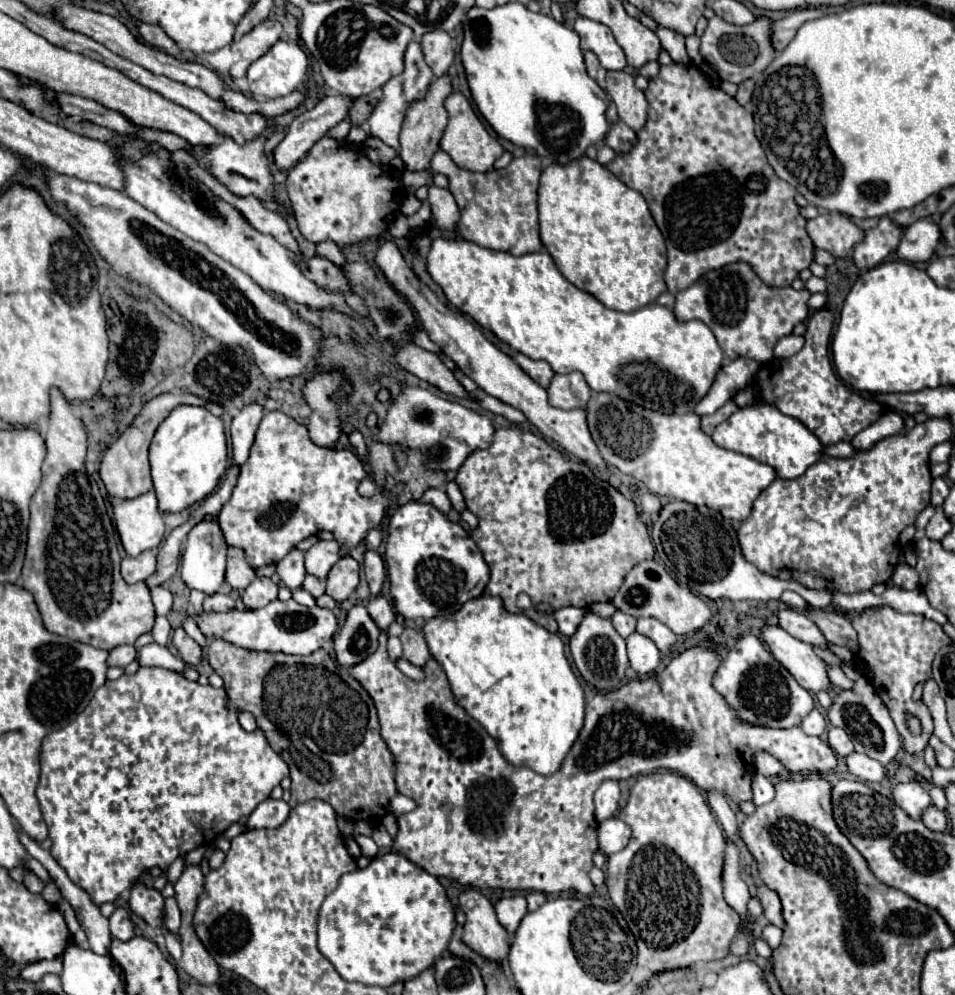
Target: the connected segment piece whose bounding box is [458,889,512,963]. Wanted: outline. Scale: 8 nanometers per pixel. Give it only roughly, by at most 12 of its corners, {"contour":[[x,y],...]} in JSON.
{"contour":[[478,889],[458,901],[466,913],[462,941],[502,963],[512,937]]}

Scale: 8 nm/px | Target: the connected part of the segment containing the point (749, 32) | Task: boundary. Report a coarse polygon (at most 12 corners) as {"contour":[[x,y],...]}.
{"contour":[[714,15],[700,53],[742,83],[776,57],[772,19],[732,25]]}

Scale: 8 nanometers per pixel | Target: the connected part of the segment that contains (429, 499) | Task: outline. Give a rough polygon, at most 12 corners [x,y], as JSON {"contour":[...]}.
{"contour":[[428,489],[420,503],[448,513],[450,499],[442,489]]}

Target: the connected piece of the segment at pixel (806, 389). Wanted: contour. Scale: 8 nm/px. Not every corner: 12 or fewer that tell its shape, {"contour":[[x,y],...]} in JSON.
{"contour":[[814,311],[806,343],[756,371],[756,403],[802,421],[822,445],[852,441],[882,405],[846,387]]}

